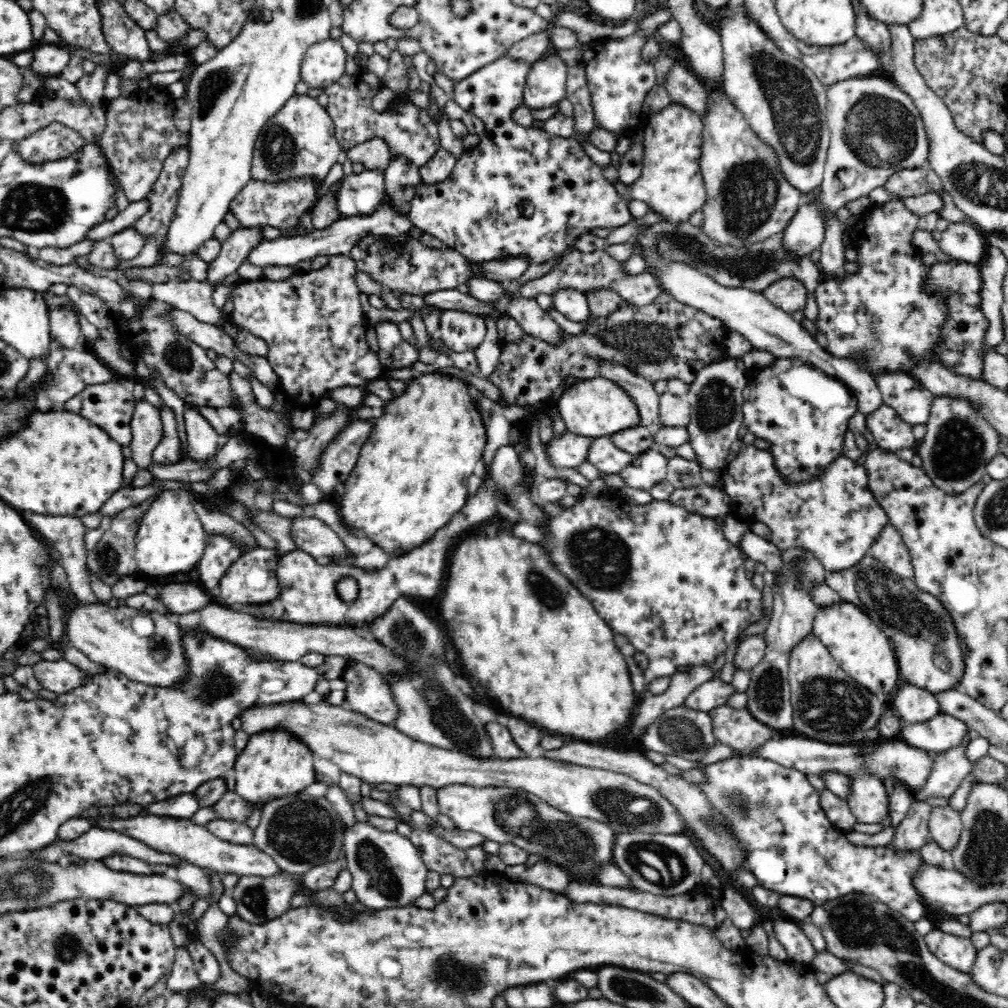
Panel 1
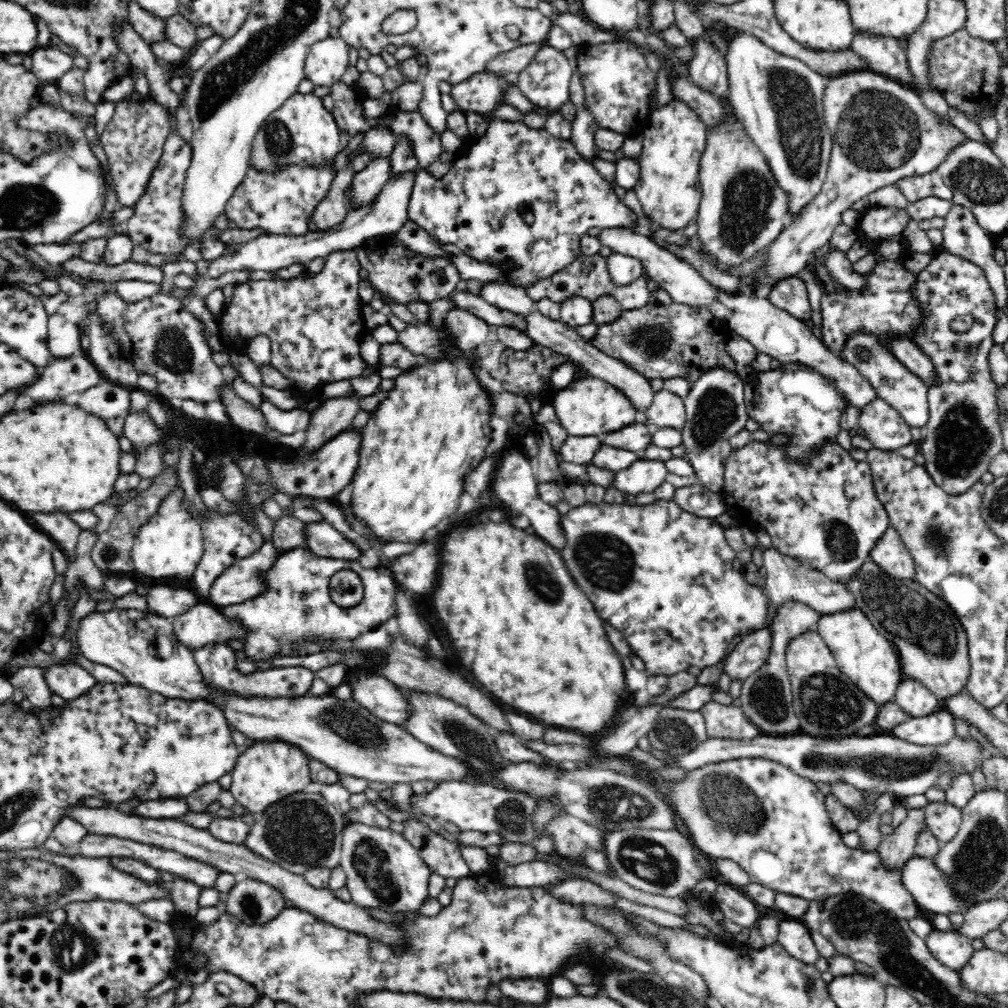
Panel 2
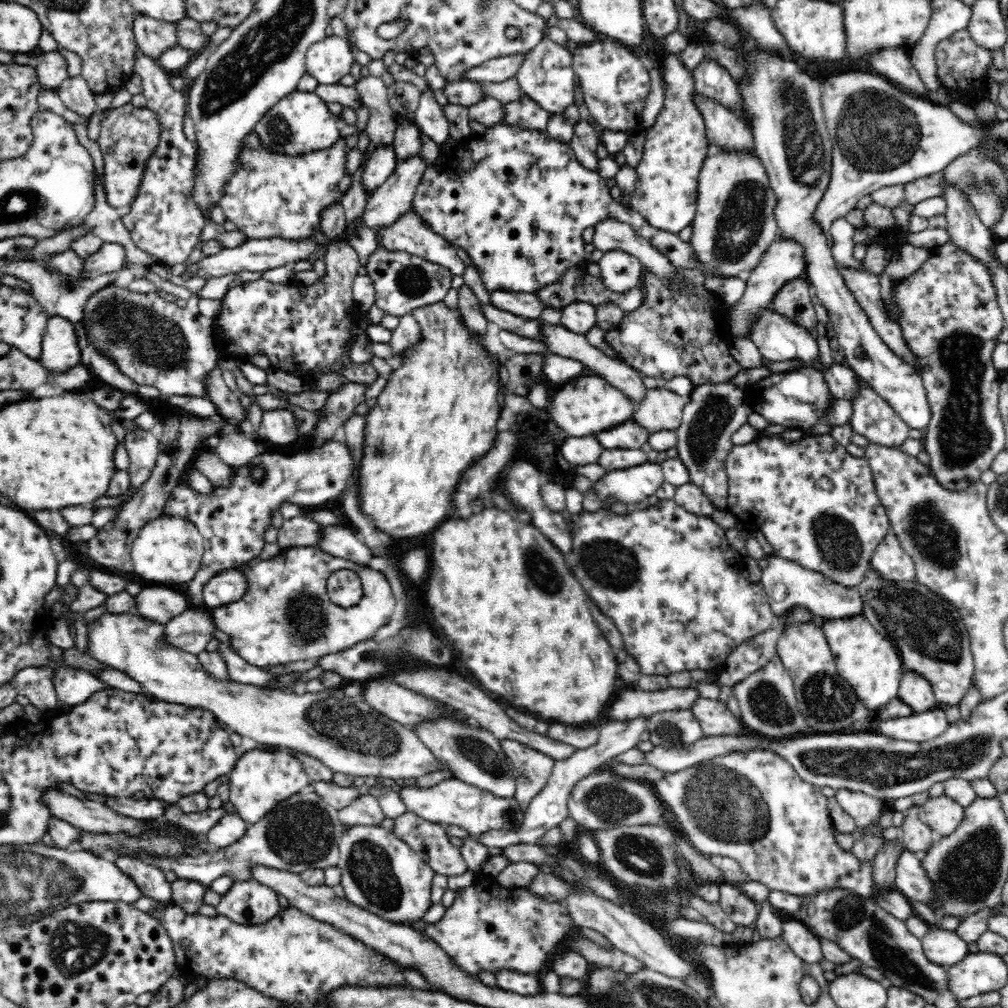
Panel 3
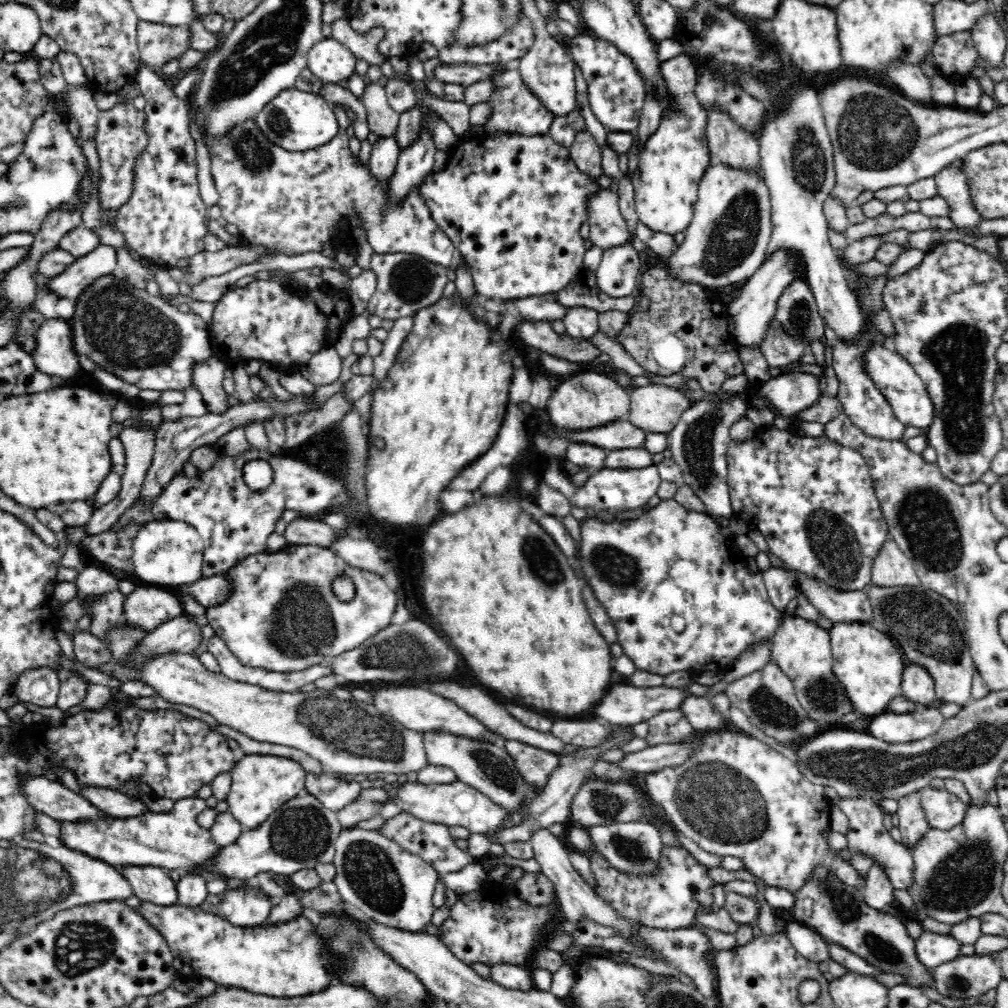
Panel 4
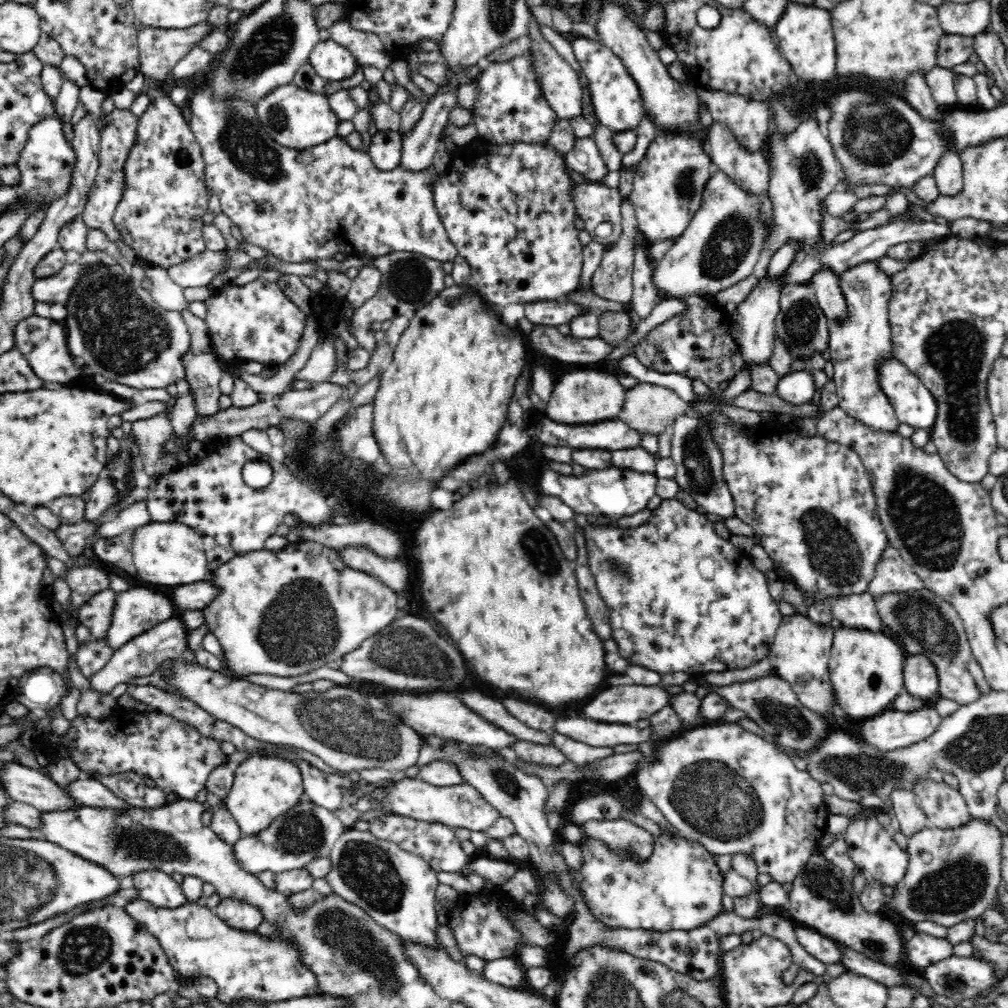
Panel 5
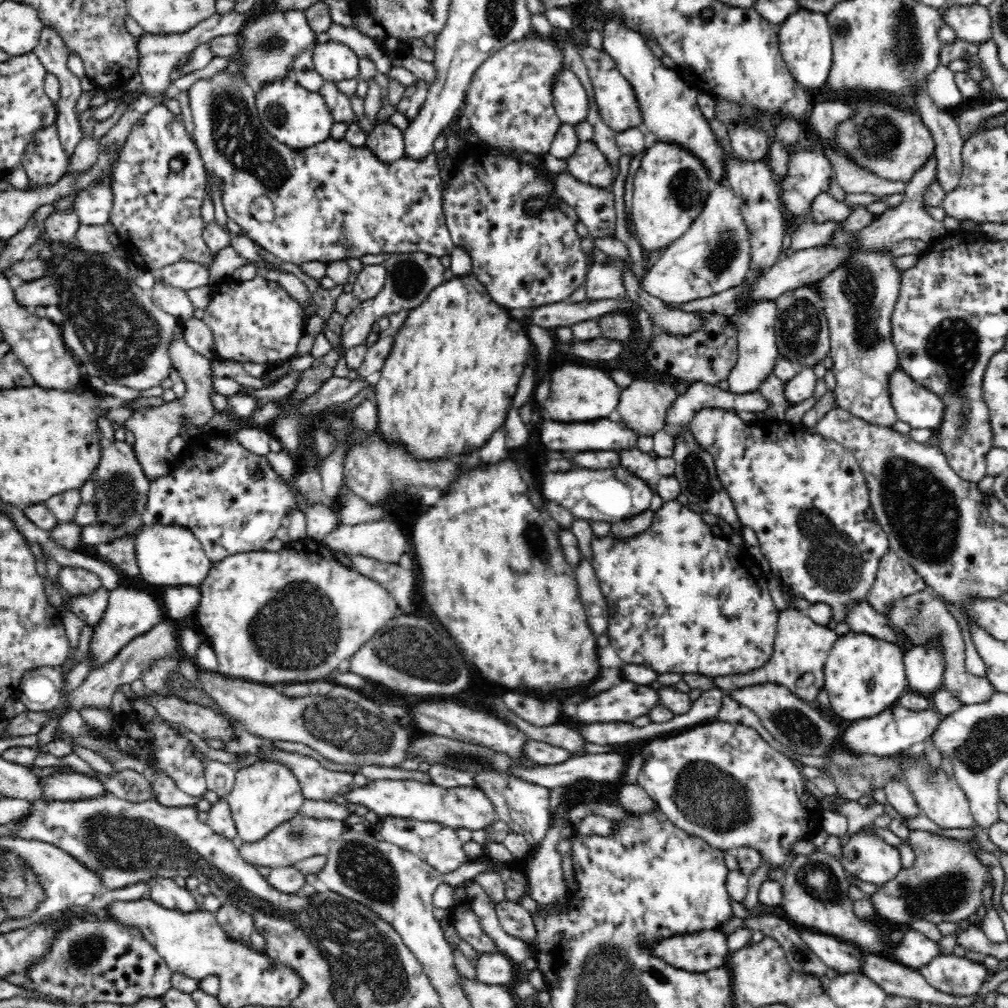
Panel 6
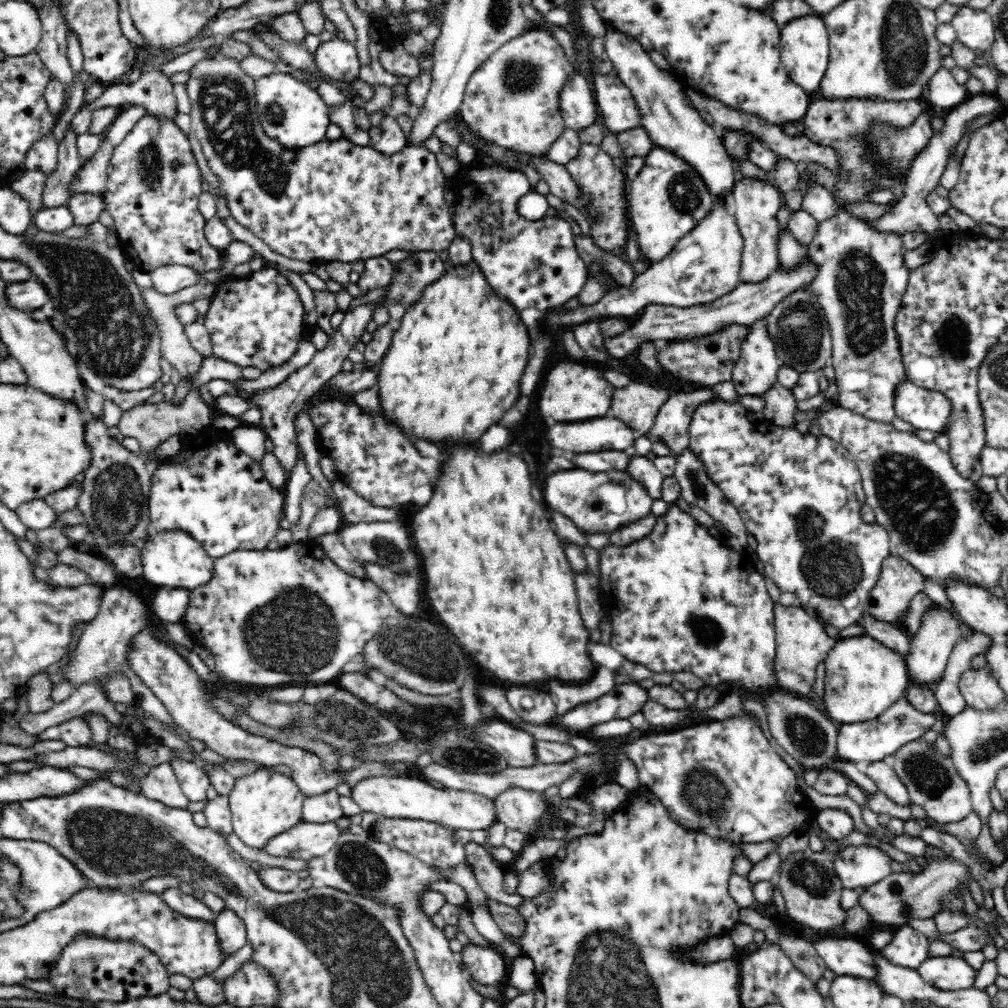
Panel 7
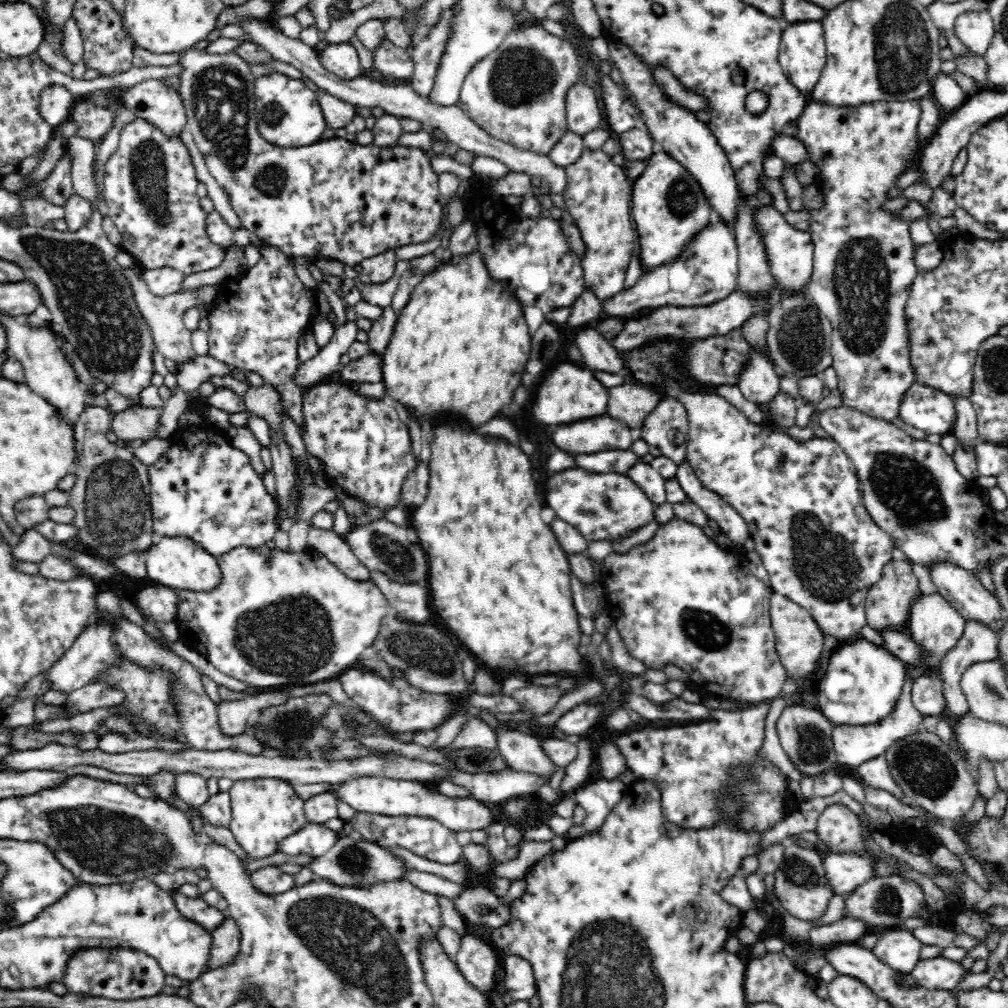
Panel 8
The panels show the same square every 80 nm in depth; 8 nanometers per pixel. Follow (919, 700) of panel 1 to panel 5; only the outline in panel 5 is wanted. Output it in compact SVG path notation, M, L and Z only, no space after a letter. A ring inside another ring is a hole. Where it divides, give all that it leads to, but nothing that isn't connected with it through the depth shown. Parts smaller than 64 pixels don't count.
M910 656L905 658L903 668L904 692L913 697L925 700L929 705L939 692L936 668L926 656Z

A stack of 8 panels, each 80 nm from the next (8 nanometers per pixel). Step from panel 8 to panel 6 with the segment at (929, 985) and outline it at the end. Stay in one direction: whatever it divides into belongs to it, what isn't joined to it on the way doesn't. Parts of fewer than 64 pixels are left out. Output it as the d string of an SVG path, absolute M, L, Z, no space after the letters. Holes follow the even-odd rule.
M953 953L948 955L942 954L938 958L933 958L928 964L921 966L919 971L932 988L950 995L966 996L974 996L986 982L986 978L989 975L993 975L984 963L972 961L966 956L958 957Z

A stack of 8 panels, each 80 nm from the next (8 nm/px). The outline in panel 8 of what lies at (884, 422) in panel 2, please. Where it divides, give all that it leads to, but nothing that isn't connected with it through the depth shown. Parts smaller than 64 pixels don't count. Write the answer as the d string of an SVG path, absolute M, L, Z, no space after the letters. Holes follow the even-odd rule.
M811 100L796 121L797 138L810 153L810 161L822 168L814 184L822 191L823 207L812 211L809 233L814 246L812 278L805 293L832 325L831 366L838 377L842 402L872 418L894 420L905 393L912 388L914 369L908 355L908 329L904 306L910 294L912 280L919 270L915 265L915 251L908 231L908 221L896 219L894 213L884 212L880 206L888 191L895 187L900 175L914 168L924 145L917 142L921 118L919 100L874 101L856 107L834 107Z

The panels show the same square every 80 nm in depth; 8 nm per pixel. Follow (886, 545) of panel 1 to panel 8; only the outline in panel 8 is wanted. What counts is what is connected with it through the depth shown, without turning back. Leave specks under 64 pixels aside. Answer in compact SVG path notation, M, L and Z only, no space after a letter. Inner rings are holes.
M890 559L882 570L880 580L872 585L866 596L865 618L867 624L876 631L888 629L889 626L900 626L908 623L911 605L919 592L919 578L911 569L907 559Z

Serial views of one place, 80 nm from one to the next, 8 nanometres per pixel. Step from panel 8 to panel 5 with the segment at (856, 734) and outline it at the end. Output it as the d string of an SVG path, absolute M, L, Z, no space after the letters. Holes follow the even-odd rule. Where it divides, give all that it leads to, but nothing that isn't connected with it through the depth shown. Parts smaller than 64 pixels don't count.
M929 704L914 712L886 710L865 720L857 736L874 748L894 750L934 735L943 717Z

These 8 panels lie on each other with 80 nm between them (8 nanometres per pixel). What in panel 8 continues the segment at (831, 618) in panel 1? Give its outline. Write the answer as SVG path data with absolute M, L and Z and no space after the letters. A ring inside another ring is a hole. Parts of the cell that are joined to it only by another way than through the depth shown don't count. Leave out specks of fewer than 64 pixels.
M863 638L839 643L831 654L828 666L817 679L819 710L834 726L880 723L896 706L908 671L908 665L884 646Z

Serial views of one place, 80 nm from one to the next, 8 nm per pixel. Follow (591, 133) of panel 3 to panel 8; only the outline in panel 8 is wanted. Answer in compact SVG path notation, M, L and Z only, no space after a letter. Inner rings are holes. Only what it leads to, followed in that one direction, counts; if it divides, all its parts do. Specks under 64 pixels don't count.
M588 147L576 163L565 167L565 172L568 188L564 192L564 200L588 249L581 259L585 286L601 301L606 300L624 289L630 257L638 252L635 244L639 240L636 240L638 236L630 208L633 183L628 181L624 168L613 164L608 154Z

